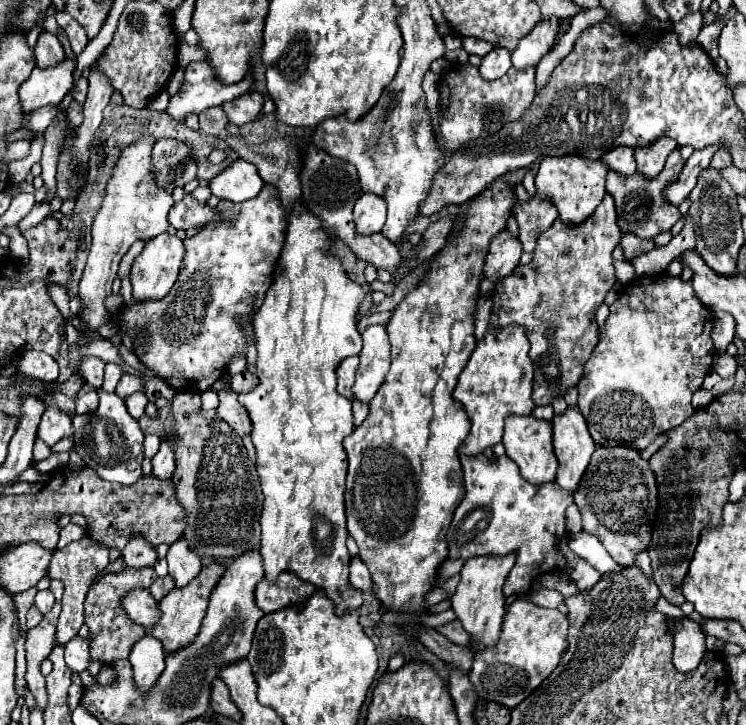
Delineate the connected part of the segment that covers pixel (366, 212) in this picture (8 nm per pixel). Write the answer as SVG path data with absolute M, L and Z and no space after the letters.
M363 193L353 207L353 219L355 219L357 233L359 235L379 233L381 227L385 225L385 215L387 215L385 201L373 193Z

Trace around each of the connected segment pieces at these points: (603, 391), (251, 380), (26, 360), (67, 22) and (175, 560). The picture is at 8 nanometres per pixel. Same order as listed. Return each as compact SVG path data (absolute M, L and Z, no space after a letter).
M639 277L631 289L611 305L603 335L593 349L583 377L577 383L579 409L587 421L589 433L601 447L645 449L653 439L675 425L681 425L691 413L691 395L703 385L707 369L711 369L715 347L711 341L713 313L693 293L691 283L679 277Z
M243 371L243 373L231 377L231 389L233 389L235 393L247 393L247 391L255 389L257 383L259 383L259 381L257 381L257 375L253 375L253 373L249 373L249 371Z
M27 351L19 361L19 371L35 379L41 379L45 383L55 381L59 375L59 367L55 359L43 351Z
M57 13L55 19L57 19L57 23L61 25L61 29L67 33L67 37L69 37L69 41L71 41L71 49L75 51L75 55L79 55L79 53L85 49L87 41L89 41L85 29L83 29L69 13Z
M183 537L169 545L167 563L169 563L169 575L173 577L177 587L185 587L193 577L197 577L201 569L199 555L187 549L187 541L183 541Z

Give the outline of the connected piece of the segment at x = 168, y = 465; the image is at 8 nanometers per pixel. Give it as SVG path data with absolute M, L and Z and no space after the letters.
M161 441L161 447L153 457L153 475L159 479L169 479L173 471L175 471L175 451L167 441Z

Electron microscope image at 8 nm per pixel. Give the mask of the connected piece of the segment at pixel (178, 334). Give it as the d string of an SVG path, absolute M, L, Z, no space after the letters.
M265 185L263 193L259 193L259 197L253 197L251 201L233 203L221 199L217 209L223 219L221 223L207 223L199 229L195 237L183 241L183 265L179 271L179 279L175 281L167 297L163 297L161 301L145 301L139 305L131 299L129 309L123 311L123 321L129 335L133 333L133 329L145 329L149 333L149 343L137 351L139 361L145 367L153 369L161 379L169 381L169 385L177 391L203 393L211 389L211 385L225 375L215 371L225 371L227 363L233 357L247 355L249 341L245 337L245 329L249 323L253 323L253 317L263 303L263 295L273 281L275 259L279 257L281 245L285 241L283 225L287 221L283 221L283 205L279 205L279 195L275 193L275 189L271 189L271 185Z

